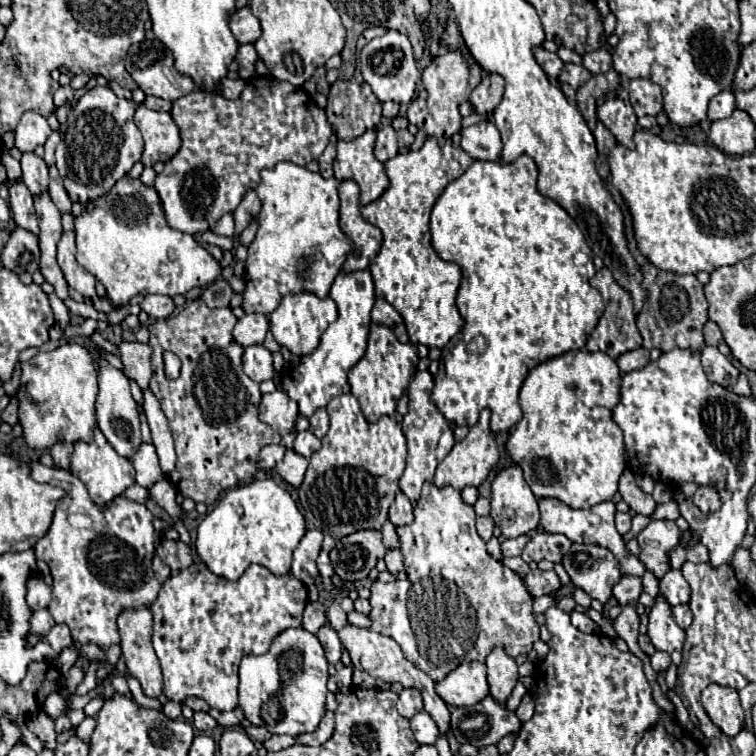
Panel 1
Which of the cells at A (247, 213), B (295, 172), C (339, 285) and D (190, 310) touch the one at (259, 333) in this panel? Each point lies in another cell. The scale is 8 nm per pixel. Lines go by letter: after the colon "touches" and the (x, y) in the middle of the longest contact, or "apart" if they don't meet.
A: apart
B: touches (257, 312)
C: apart
D: touches (234, 338)

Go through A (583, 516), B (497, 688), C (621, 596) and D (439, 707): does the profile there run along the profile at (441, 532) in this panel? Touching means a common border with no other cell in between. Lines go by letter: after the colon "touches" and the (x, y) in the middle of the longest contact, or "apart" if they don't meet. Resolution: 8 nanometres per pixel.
A: apart
B: touches (504, 651)
C: apart
D: touches (418, 668)

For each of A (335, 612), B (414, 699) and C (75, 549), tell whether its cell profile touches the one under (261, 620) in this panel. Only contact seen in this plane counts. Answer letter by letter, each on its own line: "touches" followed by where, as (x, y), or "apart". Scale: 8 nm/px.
A: apart
B: apart
C: touches (156, 596)

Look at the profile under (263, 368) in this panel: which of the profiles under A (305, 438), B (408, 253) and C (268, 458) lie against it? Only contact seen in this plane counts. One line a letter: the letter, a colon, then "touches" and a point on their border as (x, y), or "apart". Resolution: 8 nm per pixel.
A: apart
B: apart
C: apart

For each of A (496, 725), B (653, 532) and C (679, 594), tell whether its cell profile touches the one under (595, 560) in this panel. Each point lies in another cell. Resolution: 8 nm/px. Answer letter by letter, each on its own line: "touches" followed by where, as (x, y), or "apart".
A: apart
B: apart
C: apart

